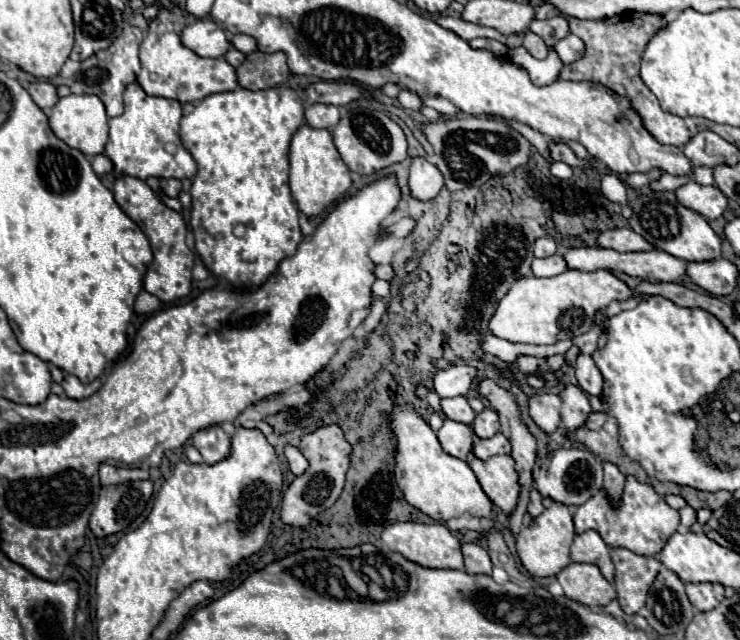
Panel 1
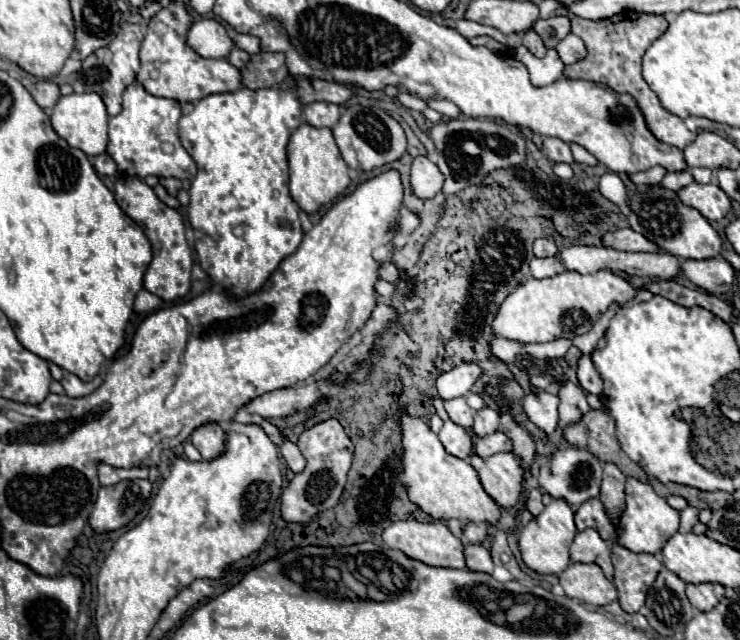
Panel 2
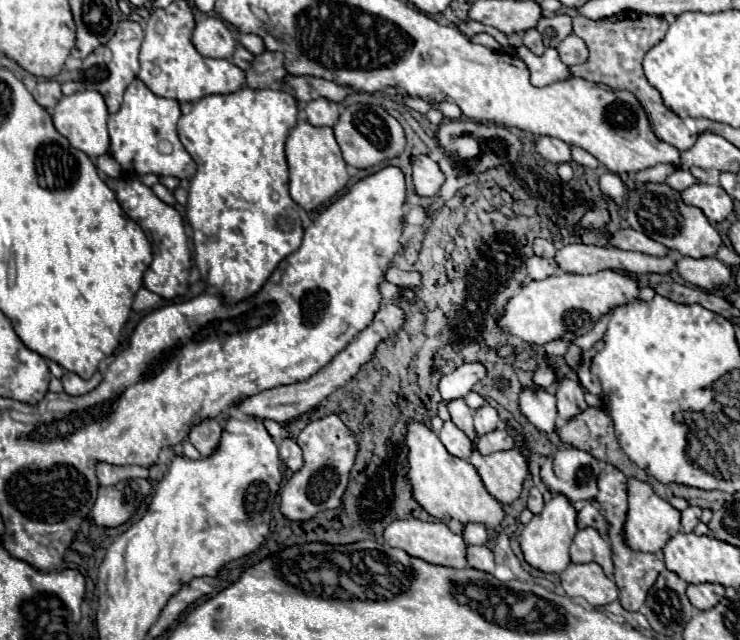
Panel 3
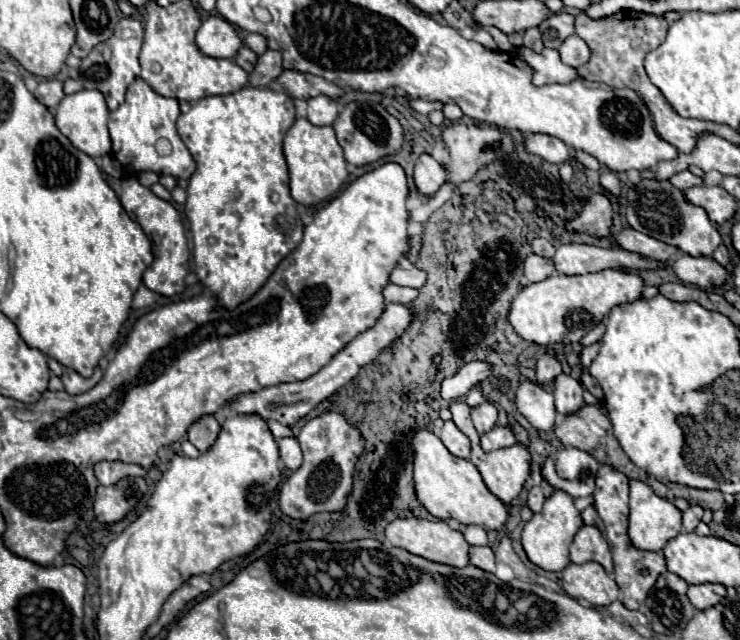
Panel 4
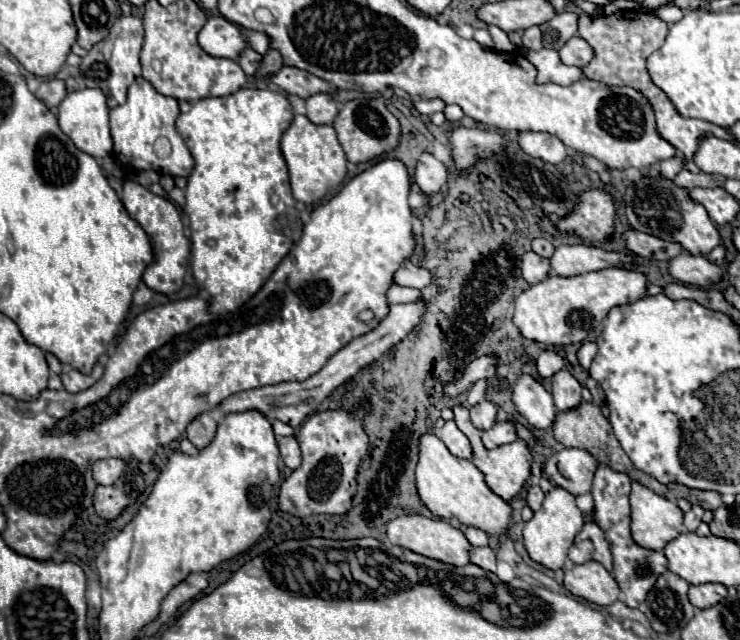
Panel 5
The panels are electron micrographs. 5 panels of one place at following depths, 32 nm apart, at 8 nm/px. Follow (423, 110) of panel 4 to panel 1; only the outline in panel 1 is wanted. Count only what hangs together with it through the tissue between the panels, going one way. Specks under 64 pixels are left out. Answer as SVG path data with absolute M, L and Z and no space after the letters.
M402 90L402 92L398 94L398 100L400 100L402 106L408 108L408 110L418 110L418 108L422 106L422 100L418 98L418 94L414 94L414 92L410 92L410 90Z

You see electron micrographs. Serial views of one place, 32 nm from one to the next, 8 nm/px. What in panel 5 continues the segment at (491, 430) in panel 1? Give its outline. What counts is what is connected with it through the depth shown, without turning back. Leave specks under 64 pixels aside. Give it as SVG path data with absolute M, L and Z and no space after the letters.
M482 400L480 404L470 408L470 420L478 430L488 430L496 424L496 406L488 400Z

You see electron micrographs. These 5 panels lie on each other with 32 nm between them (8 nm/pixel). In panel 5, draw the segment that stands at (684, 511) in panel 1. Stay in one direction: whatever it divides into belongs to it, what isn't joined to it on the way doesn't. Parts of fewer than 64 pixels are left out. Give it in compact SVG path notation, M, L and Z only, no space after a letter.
M692 506L688 512L684 512L684 528L688 532L694 532L698 528L698 524L702 522L702 514L704 514L704 510L700 506Z

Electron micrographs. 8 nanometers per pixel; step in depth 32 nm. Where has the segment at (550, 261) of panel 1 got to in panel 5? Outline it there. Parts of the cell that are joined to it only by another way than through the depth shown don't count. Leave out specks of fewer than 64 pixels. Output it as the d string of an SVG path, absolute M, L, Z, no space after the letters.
M526 252L524 260L522 260L522 276L526 278L528 284L536 284L546 280L550 274L550 260L534 254L534 252Z

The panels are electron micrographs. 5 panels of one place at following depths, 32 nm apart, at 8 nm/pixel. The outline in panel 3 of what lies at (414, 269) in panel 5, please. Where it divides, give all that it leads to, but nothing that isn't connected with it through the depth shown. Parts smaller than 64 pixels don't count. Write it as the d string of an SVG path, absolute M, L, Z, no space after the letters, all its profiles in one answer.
M394 264L388 266L388 270L384 272L384 278L396 286L410 286L410 288L416 288L420 286L420 274L418 272L412 272L412 270L400 270L396 268Z

